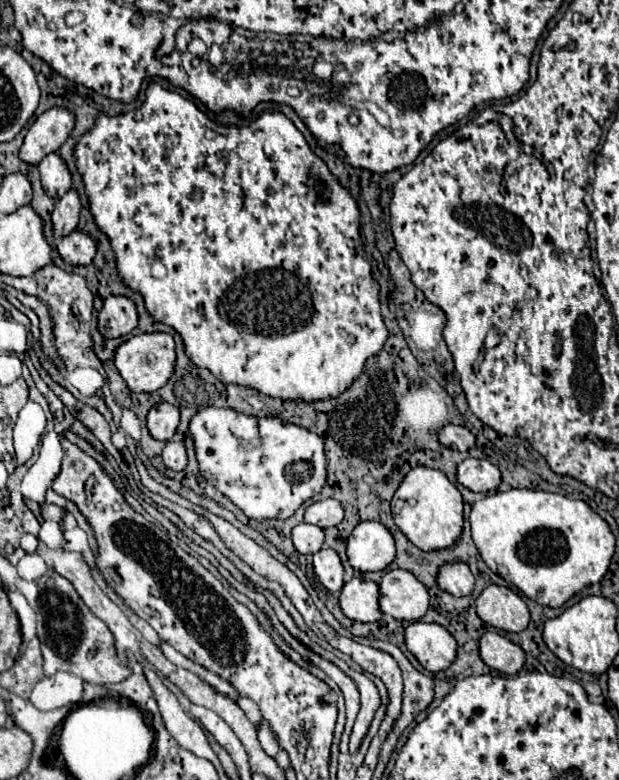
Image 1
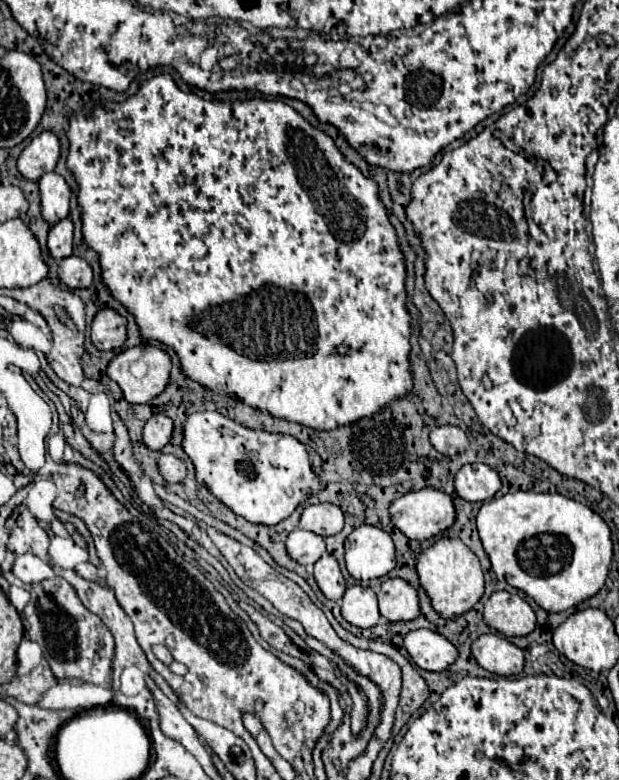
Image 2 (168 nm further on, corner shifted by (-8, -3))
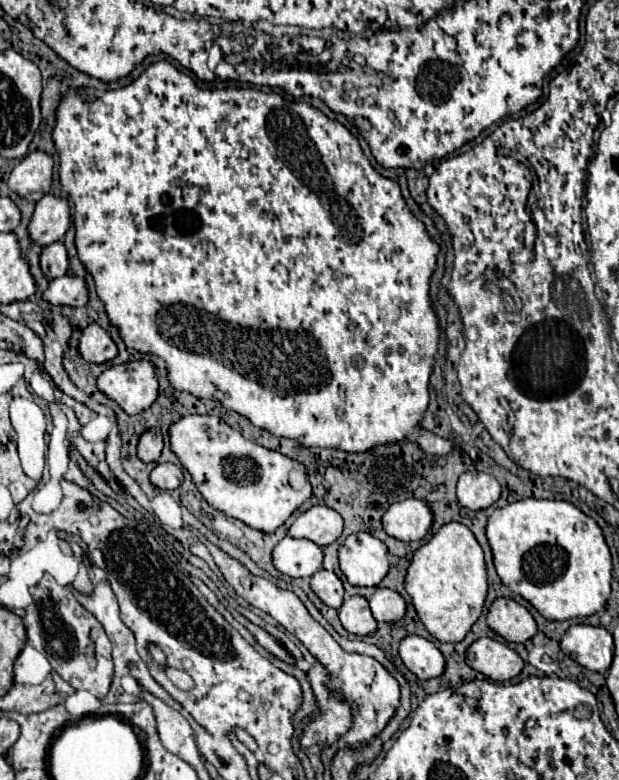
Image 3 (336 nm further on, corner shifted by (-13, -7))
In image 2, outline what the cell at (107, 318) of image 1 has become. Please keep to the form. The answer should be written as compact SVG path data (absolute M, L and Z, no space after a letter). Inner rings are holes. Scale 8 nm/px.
M101 309L91 327L91 341L101 351L119 349L127 339L127 319L115 309Z

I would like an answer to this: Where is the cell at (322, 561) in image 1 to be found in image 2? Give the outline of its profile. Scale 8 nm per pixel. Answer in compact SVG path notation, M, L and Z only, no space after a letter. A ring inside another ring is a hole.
M325 553L317 563L315 563L315 581L319 585L319 589L323 591L323 595L327 599L333 599L333 601L341 601L343 593L345 593L345 579L343 579L343 573L339 569L339 563L333 555Z

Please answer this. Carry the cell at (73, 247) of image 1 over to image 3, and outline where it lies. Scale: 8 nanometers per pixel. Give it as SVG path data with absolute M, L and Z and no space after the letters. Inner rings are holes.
M64 275L50 281L48 289L42 293L42 299L50 305L66 305L66 307L82 307L88 301L86 283L76 275Z

